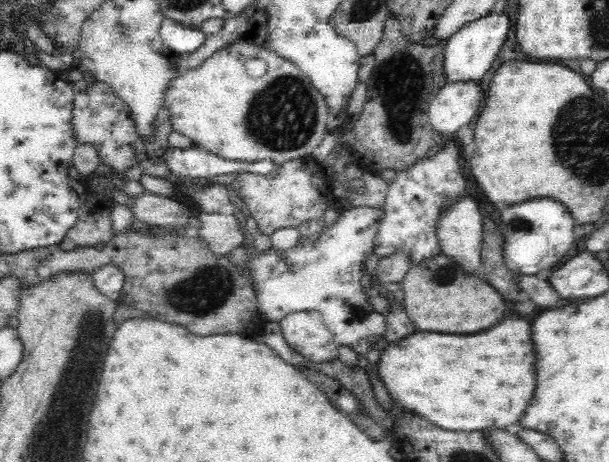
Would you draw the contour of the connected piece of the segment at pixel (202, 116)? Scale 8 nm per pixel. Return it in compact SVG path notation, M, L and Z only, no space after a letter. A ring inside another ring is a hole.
M240 41L240 43L236 43L236 45L229 44L215 51L208 59L204 60L204 63L201 63L200 67L188 70L184 72L183 75L173 79L165 90L165 98L163 101L163 107L169 110L169 119L172 122L173 130L182 133L182 135L186 135L195 145L207 149L211 154L218 154L220 157L234 162L251 164L262 161L262 159L268 159L277 165L290 160L311 157L314 149L322 143L324 136L330 132L327 129L329 113L325 97L316 89L312 80L296 64L280 57L278 54L276 54L276 61L267 61L266 57L268 57L268 55L266 55L266 53L268 53L268 51L264 51L262 47L248 43L247 41ZM248 59L264 59L267 63L265 73L259 77L250 77L250 74L246 73L245 66Z

